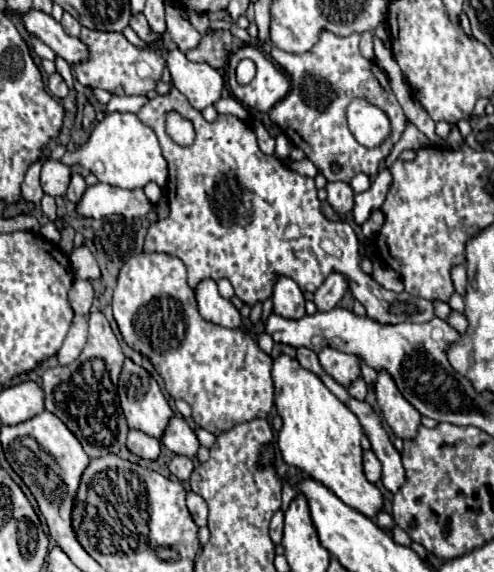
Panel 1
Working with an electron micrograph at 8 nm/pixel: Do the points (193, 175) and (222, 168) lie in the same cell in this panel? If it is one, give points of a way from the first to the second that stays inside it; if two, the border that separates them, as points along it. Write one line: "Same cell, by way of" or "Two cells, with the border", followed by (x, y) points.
Same cell, by way of (207, 171)

